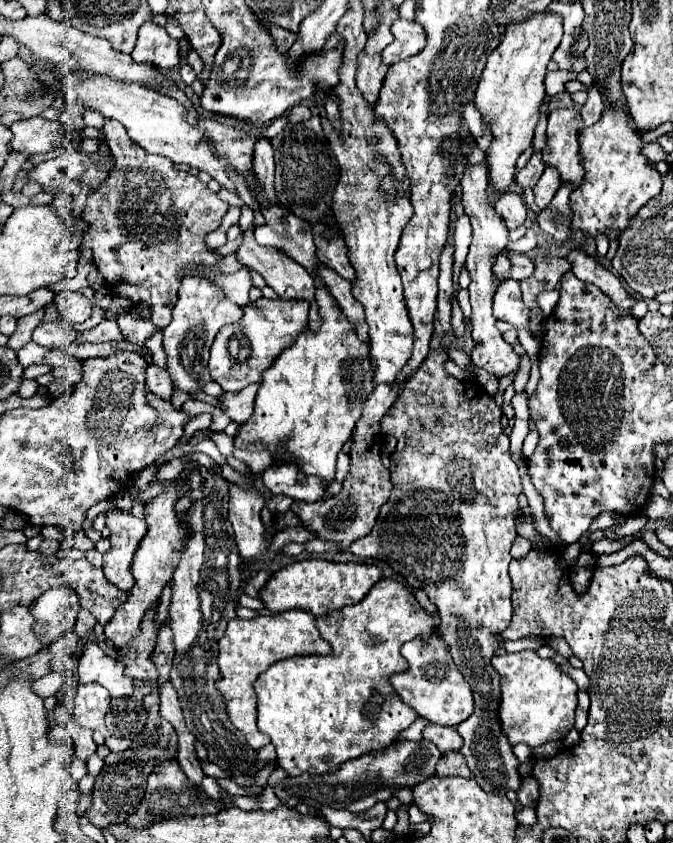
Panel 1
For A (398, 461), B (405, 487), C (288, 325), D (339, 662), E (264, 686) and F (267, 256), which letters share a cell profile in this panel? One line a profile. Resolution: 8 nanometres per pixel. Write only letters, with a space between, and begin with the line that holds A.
A B
C
D E
F

